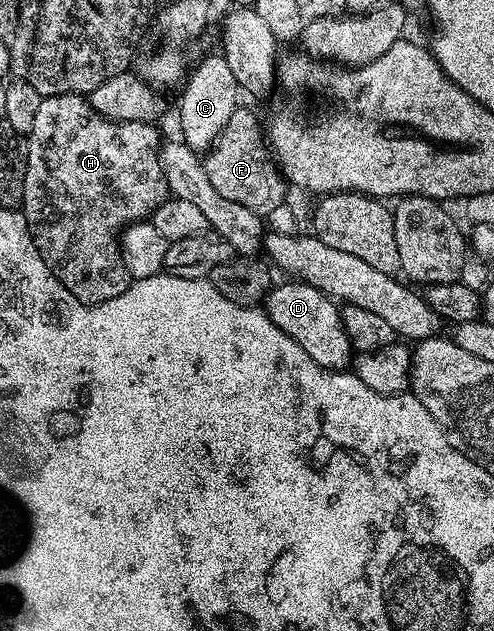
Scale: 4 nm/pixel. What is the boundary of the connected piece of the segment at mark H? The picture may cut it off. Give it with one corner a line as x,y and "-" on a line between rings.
71,92
61,96
46,96
41,99
38,106
38,114
34,121
34,130
26,133
26,143
28,146
28,161
26,162
26,190
24,191
24,202
22,205
22,215
26,225
26,230
32,236
34,246
38,246
38,254
46,266
74,294
83,304
101,304
110,298
118,298
128,289
130,277
126,270
124,256
120,252
120,242
125,228
131,224
138,224
147,221
152,212
158,206
162,206
165,200
169,199
168,183
164,181
164,171
160,165
158,149
161,147
160,132
155,123
144,123
142,121
114,121
108,120
92,108
89,101
83,95

